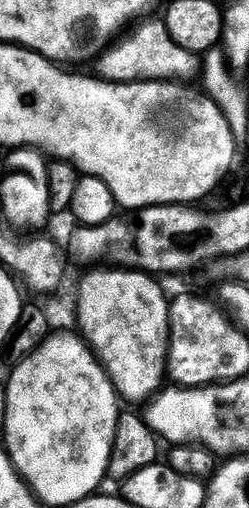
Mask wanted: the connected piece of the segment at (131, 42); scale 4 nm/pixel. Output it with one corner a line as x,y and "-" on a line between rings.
162,19
147,20
100,58
97,74
108,83
189,80
195,72
195,60
197,58
194,53
177,46
168,34
167,25

